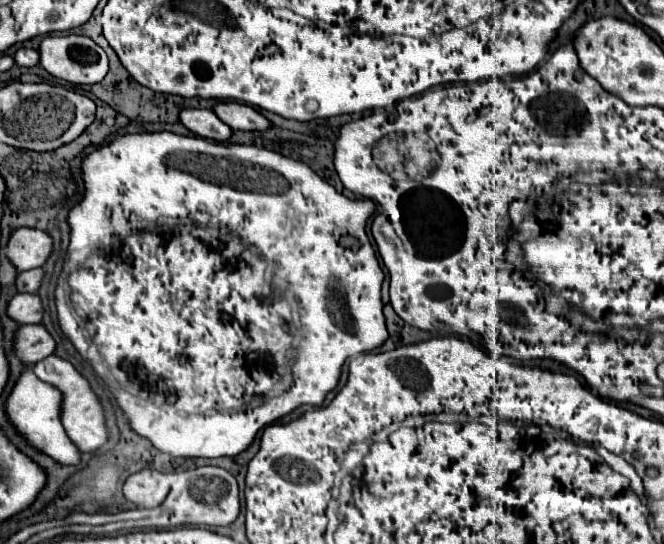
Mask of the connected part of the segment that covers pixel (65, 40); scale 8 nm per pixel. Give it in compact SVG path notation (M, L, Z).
M57 35L57 37L45 37L41 47L41 65L57 79L75 83L75 85L93 85L103 81L103 77L109 71L109 57L91 37L85 35Z

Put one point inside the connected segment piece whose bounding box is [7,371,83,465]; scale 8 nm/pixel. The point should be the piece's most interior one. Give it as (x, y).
(34, 407)

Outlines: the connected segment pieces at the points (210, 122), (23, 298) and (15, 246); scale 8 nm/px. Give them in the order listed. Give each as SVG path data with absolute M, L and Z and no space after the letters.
M183 109L179 115L181 123L199 137L213 141L231 141L233 129L225 125L213 111L207 109Z
M17 293L7 309L9 317L27 325L27 323L41 323L43 319L43 305L39 295L35 293Z
M17 229L7 245L9 257L19 271L45 265L53 253L53 237L41 229Z

